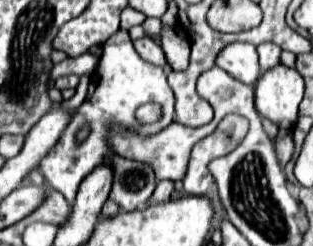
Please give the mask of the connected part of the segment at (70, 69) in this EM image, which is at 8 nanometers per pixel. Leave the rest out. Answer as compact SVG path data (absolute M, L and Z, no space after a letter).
M89 52L81 54L79 58L65 58L63 62L55 64L55 66L51 68L49 84L53 84L57 78L61 78L61 76L65 76L65 74L77 74L77 76L81 76L81 74L91 74L91 72L95 70L97 62L99 62L99 58L93 56L93 54L89 54Z

